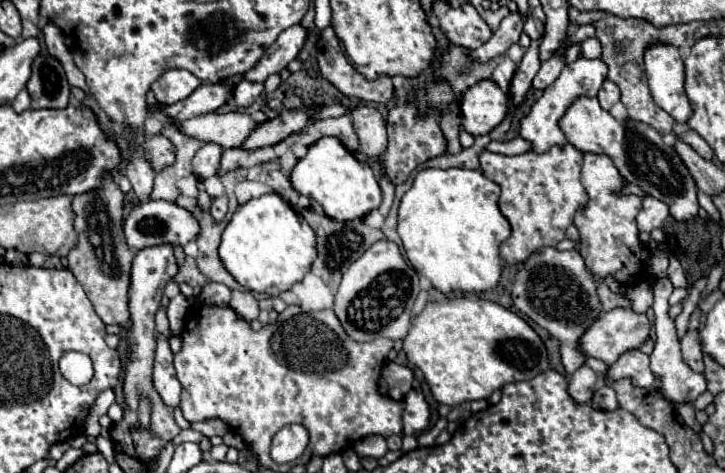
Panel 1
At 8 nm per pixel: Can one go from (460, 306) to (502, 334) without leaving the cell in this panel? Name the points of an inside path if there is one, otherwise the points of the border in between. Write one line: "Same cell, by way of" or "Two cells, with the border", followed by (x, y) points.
Same cell, by way of (479, 325)

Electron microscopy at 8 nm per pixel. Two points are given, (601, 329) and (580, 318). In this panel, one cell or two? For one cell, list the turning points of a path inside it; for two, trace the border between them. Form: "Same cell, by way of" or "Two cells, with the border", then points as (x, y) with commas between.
Two cells, with the border (588, 357), (582, 352), (579, 343), (581, 342), (582, 334), (585, 334), (586, 330), (597, 321), (602, 312)

